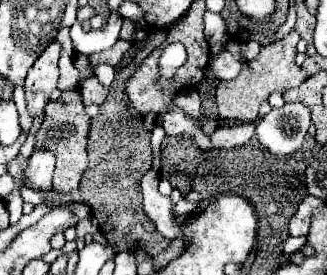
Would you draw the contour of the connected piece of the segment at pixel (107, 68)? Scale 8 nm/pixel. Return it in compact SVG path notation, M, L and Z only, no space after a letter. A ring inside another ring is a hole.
M100 62L100 64L96 66L96 78L100 80L100 84L110 86L110 84L112 84L112 80L114 80L114 68L112 68L110 64Z

